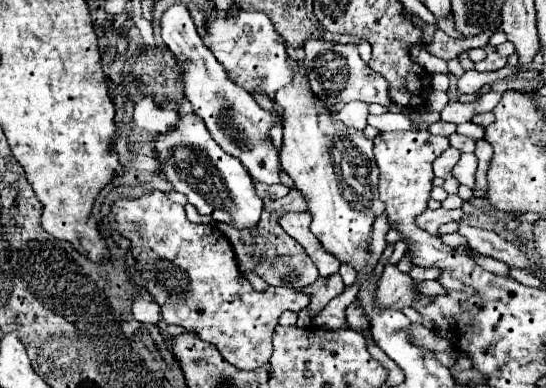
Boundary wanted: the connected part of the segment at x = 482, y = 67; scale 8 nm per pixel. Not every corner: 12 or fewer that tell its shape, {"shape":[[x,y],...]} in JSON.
{"shape":[[487,43],[483,61],[475,63],[477,71],[497,71],[505,67],[507,57]]}

